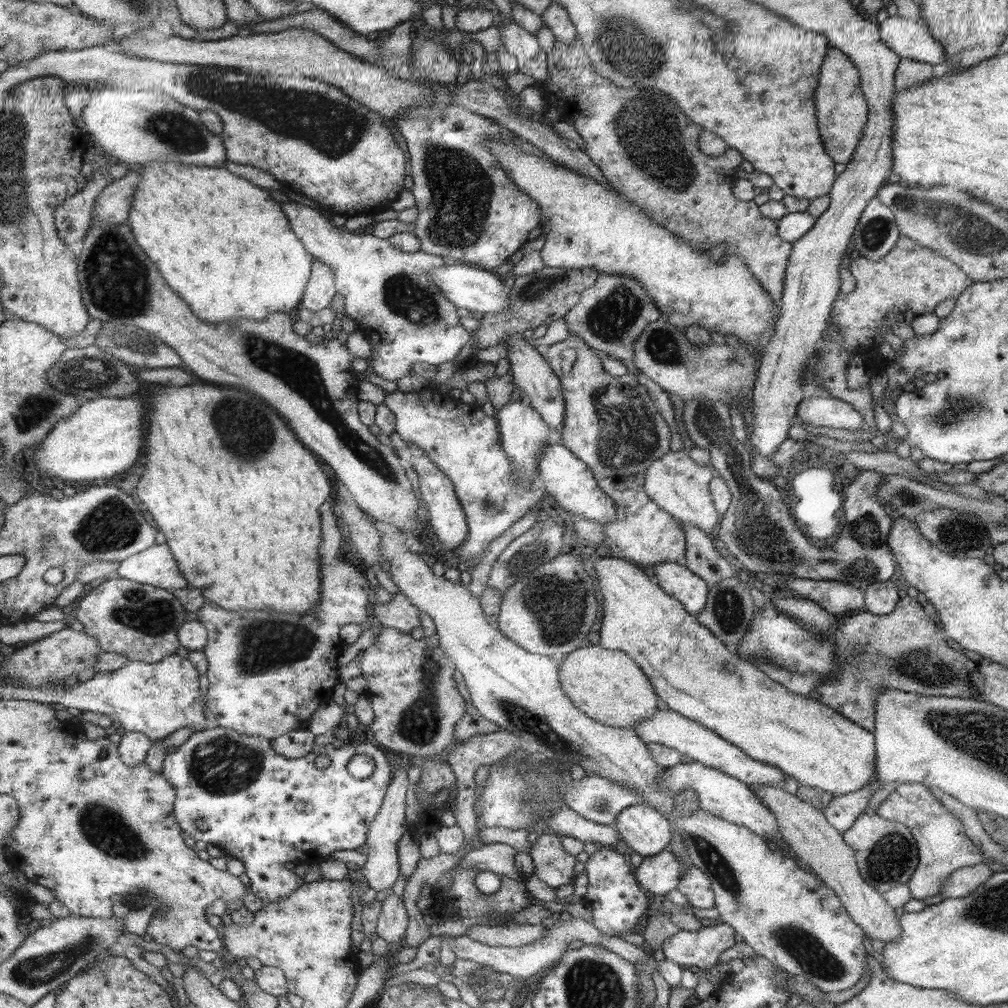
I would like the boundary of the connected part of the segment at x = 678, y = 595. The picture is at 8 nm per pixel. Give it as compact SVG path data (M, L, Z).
M662 562L652 566L654 577L668 595L682 603L690 614L706 606L708 587L694 572L687 570L681 562Z

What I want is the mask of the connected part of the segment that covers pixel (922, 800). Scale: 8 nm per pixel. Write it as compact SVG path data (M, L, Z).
M898 783L886 799L872 811L881 818L890 819L891 822L903 823L909 828L919 845L919 864L914 876L909 882L910 896L915 900L941 893L941 886L954 870L979 864L985 861L982 851L970 841L965 833L965 828L960 819L955 818L934 795L930 794L927 787L921 783Z

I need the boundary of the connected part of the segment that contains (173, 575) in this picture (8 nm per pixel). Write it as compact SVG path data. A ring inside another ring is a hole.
M164 542L127 557L119 570L108 576L108 579L116 578L170 592L189 587L187 579L183 578L182 571L178 569L174 555L170 553L170 547Z

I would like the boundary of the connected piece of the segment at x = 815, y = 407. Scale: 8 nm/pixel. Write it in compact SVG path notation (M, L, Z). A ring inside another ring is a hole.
M831 396L802 399L798 404L796 417L805 425L845 428L851 433L863 424L863 417L859 412L853 410L846 402Z

